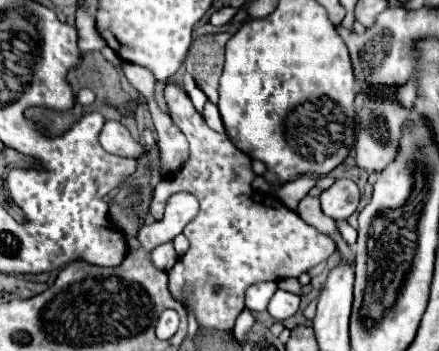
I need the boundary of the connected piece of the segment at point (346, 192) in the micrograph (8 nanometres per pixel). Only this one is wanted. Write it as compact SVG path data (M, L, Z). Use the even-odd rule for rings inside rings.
M338 179L320 195L322 211L332 219L348 219L360 201L360 189L352 179Z

